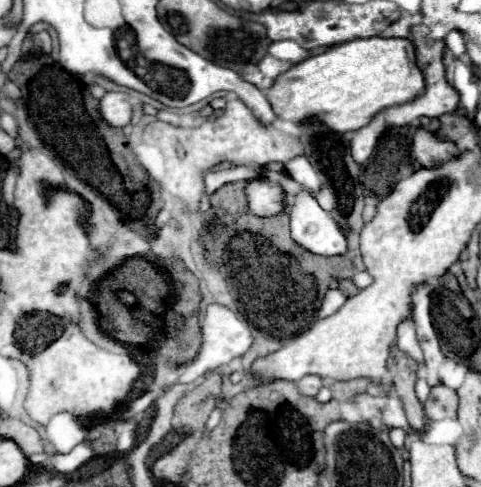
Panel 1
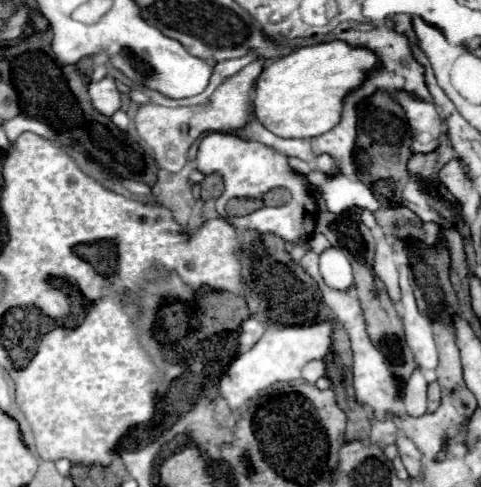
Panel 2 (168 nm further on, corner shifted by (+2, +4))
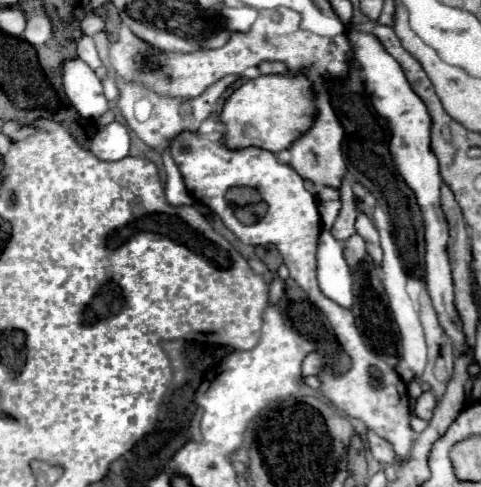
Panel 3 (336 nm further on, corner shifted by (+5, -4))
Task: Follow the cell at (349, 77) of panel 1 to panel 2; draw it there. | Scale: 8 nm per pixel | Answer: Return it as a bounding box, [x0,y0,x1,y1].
[255,40,377,138]

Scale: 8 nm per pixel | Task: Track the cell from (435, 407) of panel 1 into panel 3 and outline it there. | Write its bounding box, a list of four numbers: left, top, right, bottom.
[414,392,436,420]

